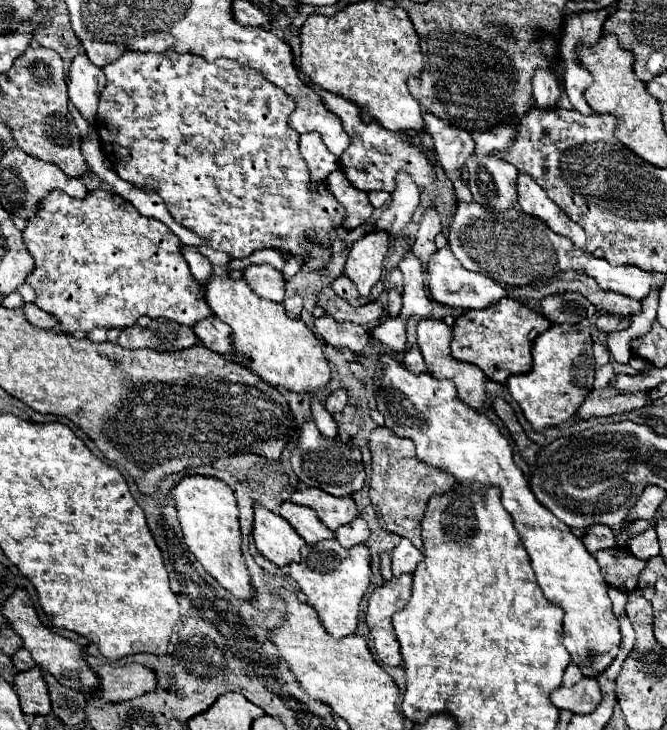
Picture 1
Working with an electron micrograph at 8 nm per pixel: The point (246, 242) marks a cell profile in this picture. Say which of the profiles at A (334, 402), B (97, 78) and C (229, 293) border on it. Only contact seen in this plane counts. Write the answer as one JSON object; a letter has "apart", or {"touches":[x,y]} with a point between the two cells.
{"A":"apart","B":{"touches":[100,94]},"C":"apart"}

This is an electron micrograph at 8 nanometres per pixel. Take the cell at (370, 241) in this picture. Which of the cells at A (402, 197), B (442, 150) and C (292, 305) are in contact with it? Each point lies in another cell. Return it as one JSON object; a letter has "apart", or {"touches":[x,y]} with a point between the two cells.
{"A":{"touches":[371,232]},"B":"apart","C":"apart"}

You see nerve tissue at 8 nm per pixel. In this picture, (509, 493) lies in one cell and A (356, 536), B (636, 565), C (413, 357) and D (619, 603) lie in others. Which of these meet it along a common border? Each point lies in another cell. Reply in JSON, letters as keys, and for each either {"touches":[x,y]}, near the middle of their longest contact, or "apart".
{"A":"apart","B":{"touches":[601,572]},"C":{"touches":[408,369]},"D":{"touches":[611,603]}}

